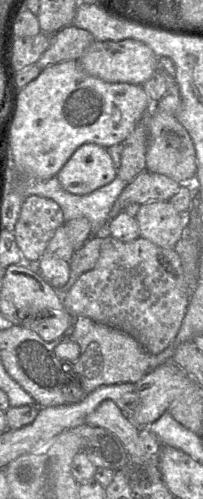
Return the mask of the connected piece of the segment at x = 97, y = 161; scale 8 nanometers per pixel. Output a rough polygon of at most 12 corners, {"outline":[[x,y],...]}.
{"outline":[[86,143],[56,177],[67,192],[87,195],[112,182],[107,148]]}

